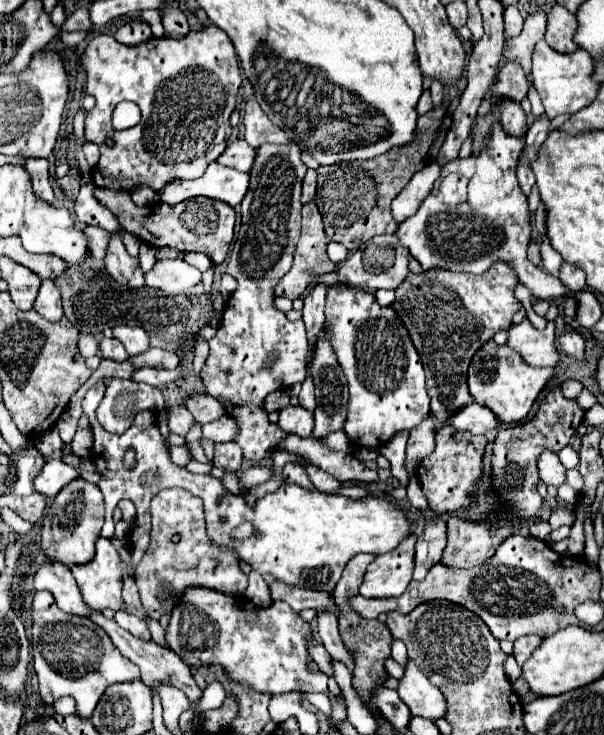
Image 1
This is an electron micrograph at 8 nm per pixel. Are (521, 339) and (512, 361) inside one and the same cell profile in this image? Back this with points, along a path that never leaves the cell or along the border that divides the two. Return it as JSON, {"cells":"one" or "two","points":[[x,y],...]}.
{"cells":"two","points":[[506,344],[509,347],[511,347],[512,350],[518,351],[523,356],[524,362],[531,365],[531,367],[556,368]]}

